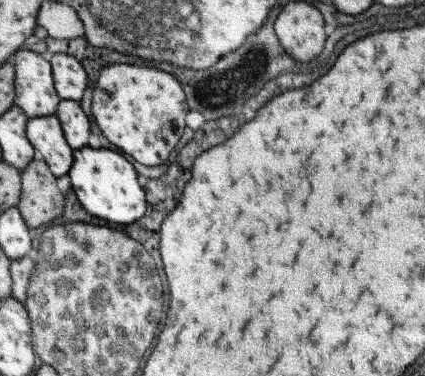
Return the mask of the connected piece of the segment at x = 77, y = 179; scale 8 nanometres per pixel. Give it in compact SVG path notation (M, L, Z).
M91 147L74 150L73 167L66 177L69 180L68 184L79 197L81 205L95 217L121 225L131 225L133 221L145 215L147 209L145 191L137 183L137 171L126 155L109 149Z

